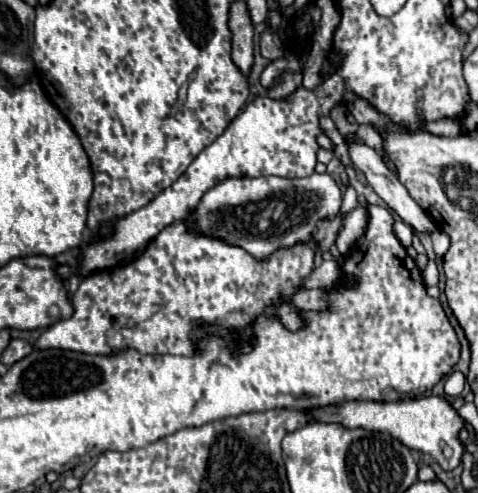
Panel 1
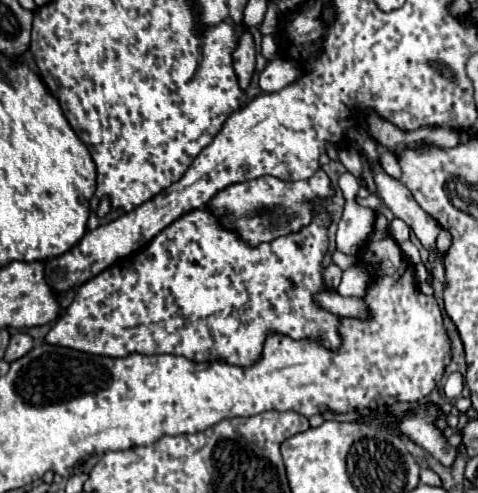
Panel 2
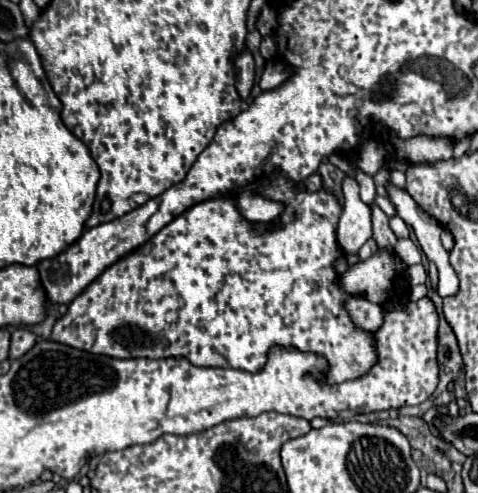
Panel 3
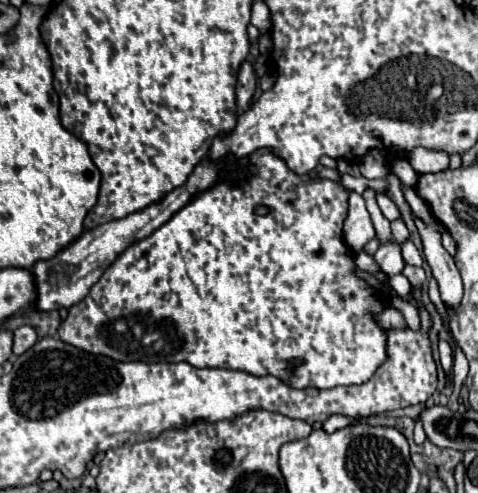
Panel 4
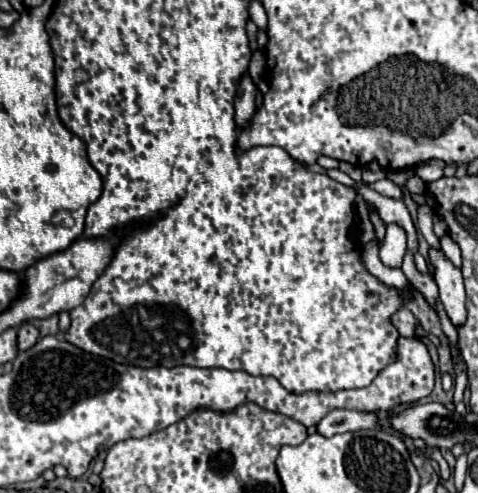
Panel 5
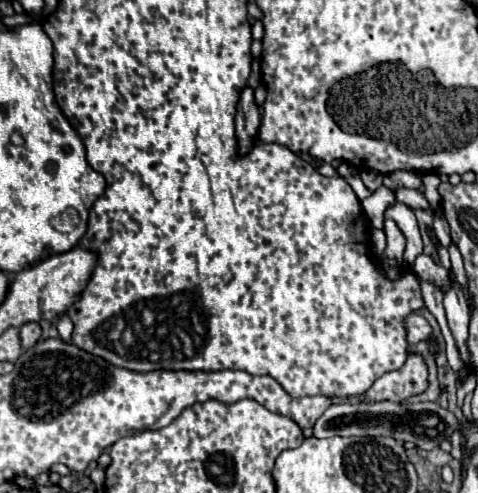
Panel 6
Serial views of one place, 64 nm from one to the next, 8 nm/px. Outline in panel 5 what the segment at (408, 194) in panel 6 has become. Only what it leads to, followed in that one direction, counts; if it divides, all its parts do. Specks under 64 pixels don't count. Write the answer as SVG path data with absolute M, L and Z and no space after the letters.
M384 178L384 180L378 180L378 182L374 182L374 184L370 184L376 192L380 192L382 196L388 196L388 198L402 198L404 196L404 190L400 188L400 186L396 186L392 180L388 180L388 178Z

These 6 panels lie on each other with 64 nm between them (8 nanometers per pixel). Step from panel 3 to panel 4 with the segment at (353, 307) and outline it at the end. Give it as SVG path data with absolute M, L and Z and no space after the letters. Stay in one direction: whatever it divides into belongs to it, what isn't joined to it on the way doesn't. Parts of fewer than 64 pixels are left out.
M388 308L380 316L376 316L382 328L406 328L406 320L398 308Z

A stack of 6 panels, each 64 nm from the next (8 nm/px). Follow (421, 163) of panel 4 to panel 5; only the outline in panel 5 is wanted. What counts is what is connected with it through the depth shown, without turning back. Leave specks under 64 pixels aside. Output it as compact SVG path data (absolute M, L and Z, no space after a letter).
M430 160L430 164L424 162L424 164L416 166L414 172L416 172L416 174L418 174L426 184L430 184L430 182L436 182L436 180L442 178L442 170L444 170L444 162Z

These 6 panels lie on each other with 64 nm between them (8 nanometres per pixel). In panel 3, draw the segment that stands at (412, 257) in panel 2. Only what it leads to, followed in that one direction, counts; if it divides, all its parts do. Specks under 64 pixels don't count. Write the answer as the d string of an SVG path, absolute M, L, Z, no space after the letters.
M410 238L398 240L398 244L394 246L394 250L406 262L406 266L412 266L412 264L420 262L420 250L418 250L418 246Z

